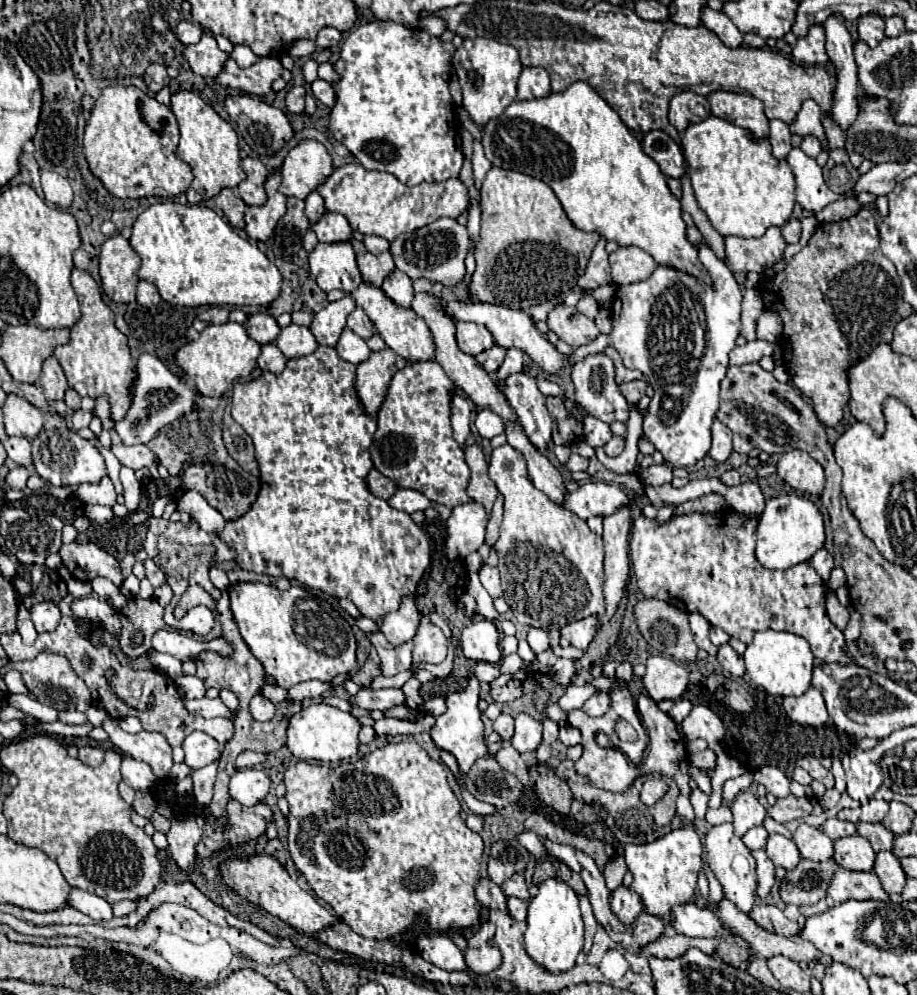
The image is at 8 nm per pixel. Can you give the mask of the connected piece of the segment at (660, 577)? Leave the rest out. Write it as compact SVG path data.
M722 509L718 513L688 513L674 515L666 523L656 523L656 519L648 519L640 515L634 519L630 533L630 559L638 579L638 587L646 597L654 597L666 601L686 613L700 613L706 617L710 625L722 627L730 637L752 643L754 633L774 629L788 631L804 637L816 659L824 663L840 663L840 665L860 665L874 673L886 675L894 679L894 673L884 667L884 663L876 657L874 649L868 645L864 653L858 647L858 641L846 641L844 633L830 621L826 613L826 583L814 571L810 561L798 563L784 571L772 571L758 563L756 559L756 527L760 515L744 515L734 509Z

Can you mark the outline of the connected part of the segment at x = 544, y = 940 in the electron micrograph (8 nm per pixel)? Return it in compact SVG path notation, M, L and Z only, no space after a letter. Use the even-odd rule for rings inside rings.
M550 877L538 885L538 895L528 903L528 921L524 931L524 945L528 955L542 963L548 971L568 971L574 967L578 953L582 951L584 943L584 923L578 907L576 891L566 885L562 879ZM528 937L528 943L526 943Z

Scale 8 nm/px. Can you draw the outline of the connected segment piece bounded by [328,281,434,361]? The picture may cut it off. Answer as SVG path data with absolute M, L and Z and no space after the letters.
M362 281L356 291L346 293L346 291L334 291L334 295L328 295L328 301L338 301L344 295L352 295L356 305L360 305L366 315L370 317L370 321L374 323L374 329L378 331L378 335L386 341L386 345L390 349L394 349L398 355L406 357L408 361L426 361L430 357L434 357L434 341L430 335L430 329L426 327L424 319L420 319L412 309L404 309L400 305L396 305L392 299L386 297L386 293L380 287L374 287L372 283Z

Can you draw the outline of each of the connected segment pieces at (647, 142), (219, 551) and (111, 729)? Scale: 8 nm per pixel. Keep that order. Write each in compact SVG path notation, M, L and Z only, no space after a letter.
M664 131L646 133L642 139L642 149L648 157L652 157L658 163L660 171L666 177L682 179L684 173L688 171L688 165L686 165L680 145Z
M150 515L148 519L148 535L144 539L144 551L148 553L148 557L162 569L162 573L166 575L166 581L168 585L172 587L174 591L174 597L172 601L166 605L166 611L164 611L164 621L166 625L178 629L178 631L192 631L196 635L208 635L210 629L214 627L214 623L210 623L210 619L190 619L190 611L186 613L186 617L182 619L176 619L174 617L174 607L176 603L180 601L180 595L184 593L184 589L192 583L196 585L202 585L214 601L220 599L220 589L216 589L212 585L212 581L208 579L208 569L212 567L212 563L216 561L232 561L236 557L236 551L232 547L228 547L220 537L218 533L206 533L202 531L198 525L182 525L182 523L170 523L166 519L156 519Z
M110 717L102 723L102 727L110 735L110 741L116 749L138 761L146 761L160 781L168 777L172 769L172 749L164 735L152 731L140 731L132 735L122 731L118 727L118 721Z

